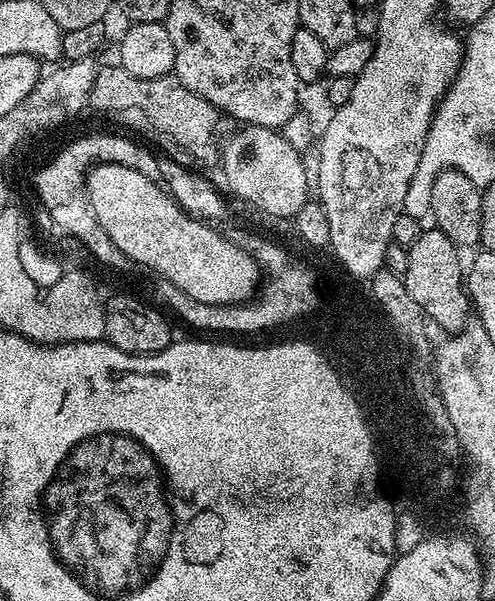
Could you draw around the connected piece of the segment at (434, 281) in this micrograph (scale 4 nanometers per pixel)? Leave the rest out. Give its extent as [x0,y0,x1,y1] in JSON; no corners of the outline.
[403,228,470,330]

